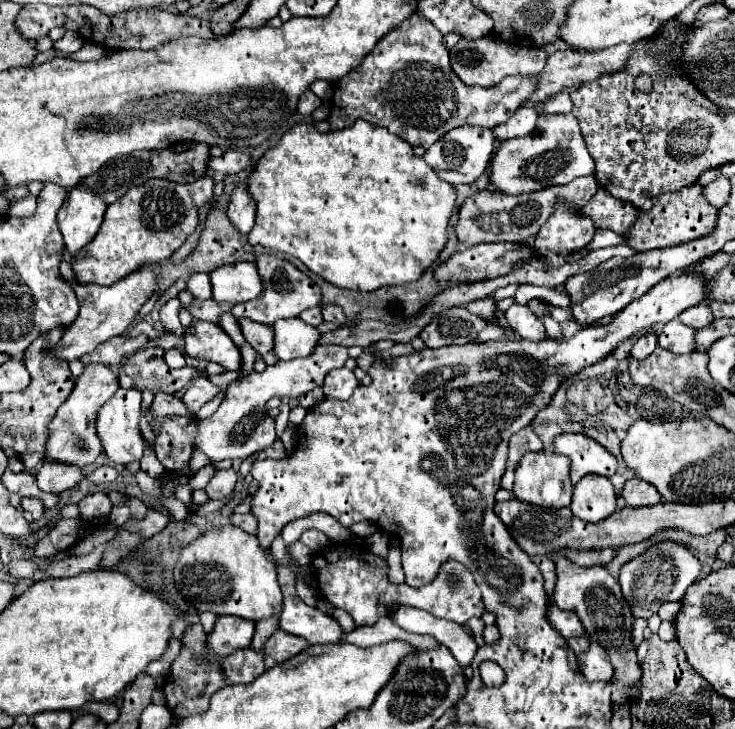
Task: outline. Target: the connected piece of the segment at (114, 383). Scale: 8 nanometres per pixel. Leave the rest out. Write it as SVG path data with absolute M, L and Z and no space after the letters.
M92 363L84 367L84 373L76 379L76 385L68 397L68 401L64 401L64 405L60 405L60 409L54 413L52 421L48 421L48 441L46 441L46 453L44 459L46 461L60 461L66 465L76 465L76 467L84 467L94 463L100 453L102 453L102 445L100 439L96 437L96 413L98 407L112 397L112 393L116 393L118 389L118 377L112 373L112 369L104 363Z

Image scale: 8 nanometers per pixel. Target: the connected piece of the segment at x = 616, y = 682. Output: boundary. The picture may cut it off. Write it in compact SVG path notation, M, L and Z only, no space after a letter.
M560 557L560 561L554 561L554 563L556 563L556 585L552 591L554 603L560 609L574 611L580 617L580 621L584 623L590 639L598 641L610 653L610 659L612 659L612 665L616 671L614 679L612 679L612 687L614 687L612 701L614 703L628 701L630 687L636 681L640 681L642 669L636 661L636 649L632 647L632 641L630 641L634 617L630 613L630 605L622 597L618 581L602 565L580 567L580 565L572 565L572 561L564 561L564 557Z

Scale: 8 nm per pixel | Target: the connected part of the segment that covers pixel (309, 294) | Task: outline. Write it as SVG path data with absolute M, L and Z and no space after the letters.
M260 255L256 259L256 267L260 273L260 279L264 283L264 291L260 293L260 297L246 301L244 305L236 305L232 307L232 315L236 319L246 317L264 325L274 325L278 319L292 319L298 317L304 309L316 307L322 301L322 291L320 287L298 267L294 267L290 261L280 259L276 255Z

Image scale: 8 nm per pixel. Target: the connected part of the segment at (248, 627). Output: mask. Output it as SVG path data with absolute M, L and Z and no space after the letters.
M221 615L216 619L214 631L206 641L206 657L222 659L236 649L250 647L254 635L254 621L244 621L242 617Z

